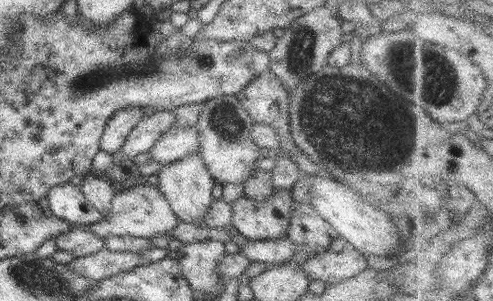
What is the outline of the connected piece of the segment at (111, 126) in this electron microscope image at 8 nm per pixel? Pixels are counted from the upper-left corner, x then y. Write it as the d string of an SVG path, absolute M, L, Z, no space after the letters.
M126 108L115 112L107 122L100 139L100 151L109 154L119 152L126 142L129 132L141 121L144 113L141 108Z

